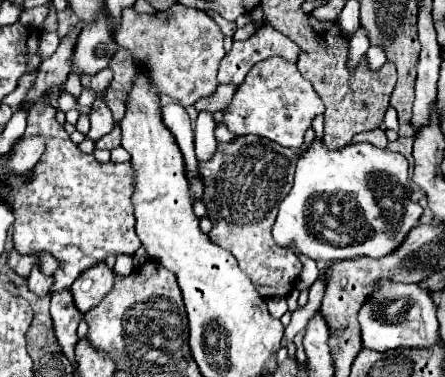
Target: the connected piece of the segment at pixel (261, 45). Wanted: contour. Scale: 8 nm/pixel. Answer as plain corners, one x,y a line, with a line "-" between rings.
267,23
249,39
233,41
233,49
223,57
219,65
219,83
233,83
241,85
249,69
259,63
261,59
269,57
283,57
285,61
297,61
297,45
285,35
273,31

